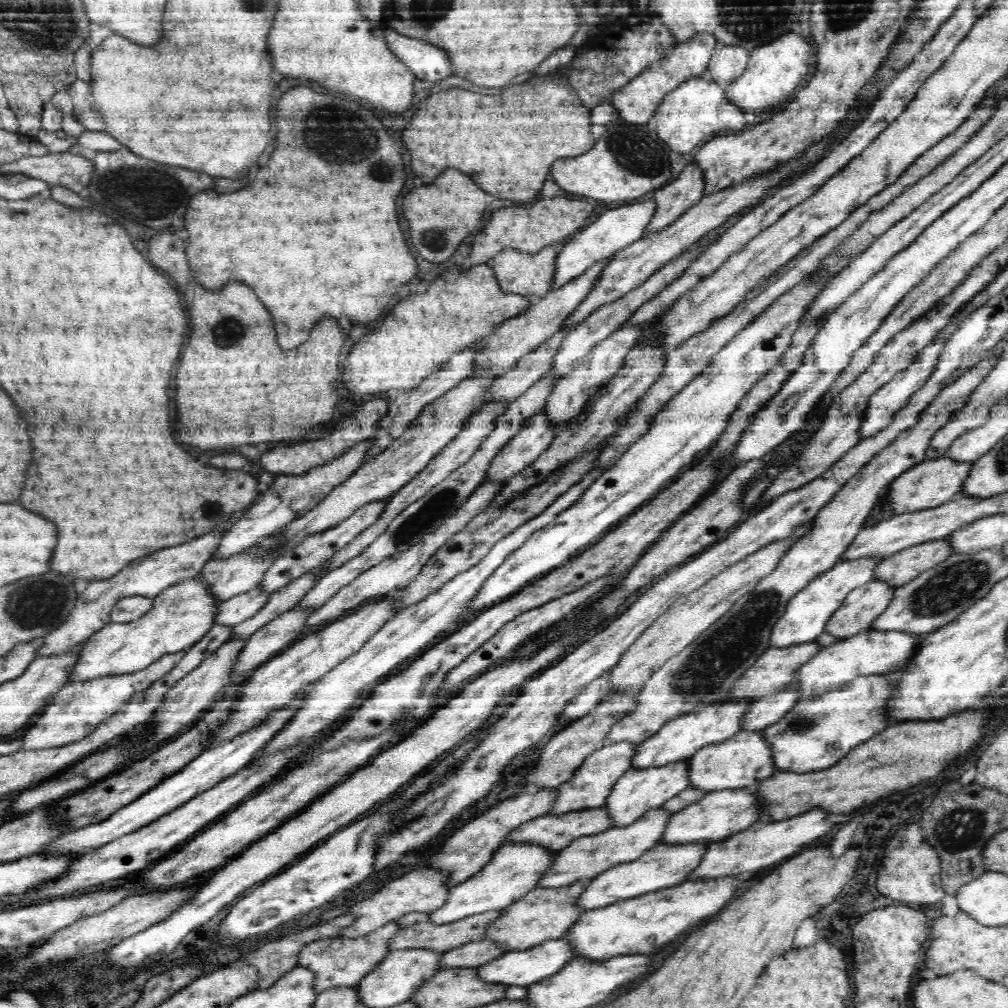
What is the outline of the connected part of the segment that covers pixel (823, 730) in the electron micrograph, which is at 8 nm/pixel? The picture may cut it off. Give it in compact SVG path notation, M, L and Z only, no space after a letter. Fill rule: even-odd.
M885 674L882 675L871 675L858 677L857 679L851 680L848 684L843 685L838 689L826 692L826 694L807 697L806 699L800 698L800 700L778 721L764 730L764 738L766 742L770 744L772 748L772 758L774 758L774 766L780 768L780 770L788 770L788 772L810 772L810 770L820 770L820 768L830 768L830 764L836 764L840 758L846 756L846 752L850 752L850 749L854 749L854 746L858 746L860 742L866 742L866 740L872 740L874 734L878 734L885 730L889 723L895 721L888 721L887 715L882 712L882 708L886 705L886 700L890 697L890 680L886 680Z

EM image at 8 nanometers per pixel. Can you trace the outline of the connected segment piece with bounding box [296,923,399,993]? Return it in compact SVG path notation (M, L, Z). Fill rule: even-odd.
M395 923L379 926L362 937L330 937L307 941L296 957L298 966L307 968L315 976L312 981L316 992L324 992L338 987L355 987L363 976L371 971L392 948L387 942L399 931Z

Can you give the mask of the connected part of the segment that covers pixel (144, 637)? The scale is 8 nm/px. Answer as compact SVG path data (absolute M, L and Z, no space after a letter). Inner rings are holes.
M187 577L162 589L153 599L150 612L130 623L106 624L85 644L77 662L76 671L67 684L75 681L90 681L108 674L132 673L146 668L165 653L188 650L197 644L216 624L220 605L217 604L208 583L196 577Z

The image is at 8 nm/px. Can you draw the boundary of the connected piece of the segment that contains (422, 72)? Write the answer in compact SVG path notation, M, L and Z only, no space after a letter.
M389 27L386 28L385 37L394 55L406 63L415 79L431 84L454 75L450 57L442 47L400 34Z

